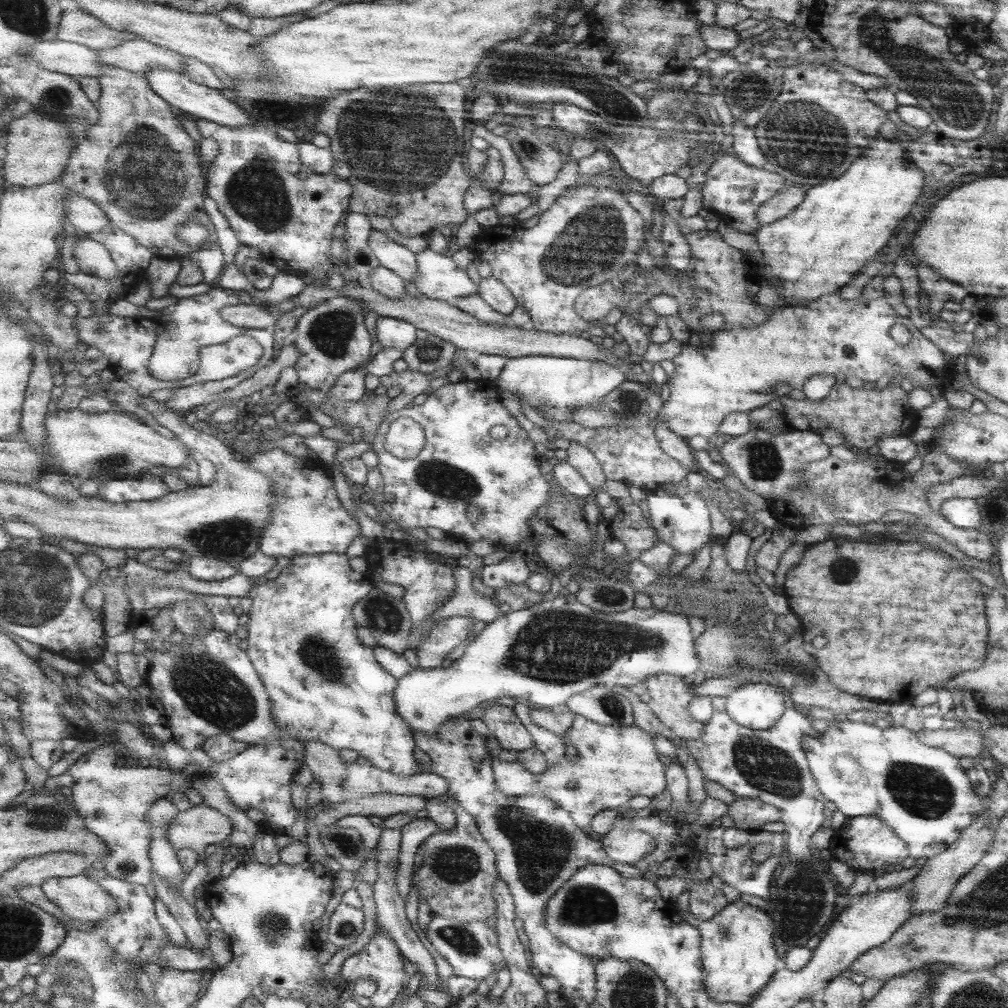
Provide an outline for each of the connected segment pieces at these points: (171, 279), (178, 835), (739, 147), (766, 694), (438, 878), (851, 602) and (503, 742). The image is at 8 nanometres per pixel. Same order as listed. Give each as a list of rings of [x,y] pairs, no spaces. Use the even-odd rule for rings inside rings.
[[[153,258],[149,266],[149,278],[153,280],[153,298],[165,298],[169,296],[169,288],[177,282],[179,274],[183,270],[181,258]]]
[[[195,806],[191,808],[189,812],[181,812],[175,822],[171,824],[171,830],[169,830],[169,840],[171,844],[177,848],[177,850],[183,850],[183,848],[191,848],[191,850],[197,850],[199,854],[203,854],[203,850],[209,846],[209,844],[215,844],[215,846],[221,846],[225,840],[231,840],[233,836],[233,820],[229,816],[225,816],[223,812],[211,808],[211,806]]]
[[[733,118],[733,126],[731,126],[731,136],[733,136],[733,148],[729,148],[729,152],[733,150],[733,156],[739,158],[741,162],[749,164],[749,166],[755,166],[755,168],[763,168],[765,164],[765,158],[763,154],[759,152],[757,148],[757,142],[755,142],[755,132],[751,132],[753,128],[749,128],[747,124],[743,124],[741,120]]]
[[[745,684],[731,690],[725,696],[725,708],[721,716],[731,718],[749,730],[767,730],[779,718],[783,718],[787,700],[781,688],[767,684]]]
[[[457,808],[457,826],[443,834],[435,834],[427,840],[417,854],[417,880],[421,900],[425,900],[433,914],[443,918],[457,918],[459,922],[487,922],[493,914],[497,914],[495,886],[499,884],[497,870],[497,852],[487,842],[473,814],[465,812],[465,808]]]
[[[829,536],[825,542],[807,546],[803,552],[803,558],[797,566],[787,570],[785,582],[783,582],[783,598],[789,604],[791,614],[795,614],[803,626],[801,636],[803,636],[803,650],[811,654],[817,662],[817,666],[823,670],[823,674],[829,678],[833,686],[843,690],[845,694],[855,694],[861,698],[869,698],[871,702],[889,702],[889,704],[911,704],[911,700],[927,690],[935,688],[935,684],[943,684],[955,678],[955,674],[967,674],[975,672],[979,666],[983,666],[983,660],[987,658],[987,616],[983,614],[985,610],[985,598],[981,594],[981,584],[969,576],[969,572],[959,570],[957,562],[951,560],[949,554],[939,552],[937,548],[931,548],[927,544],[917,544],[917,542],[863,542],[859,540],[849,540],[841,536]],[[811,636],[823,636],[827,644],[823,648],[811,648]]]
[[[497,704],[493,708],[487,708],[481,720],[487,724],[487,728],[491,730],[493,738],[499,742],[501,748],[517,750],[517,754],[519,754],[523,750],[533,748],[533,744],[535,744],[531,734],[527,732],[527,728],[515,716],[513,708]]]

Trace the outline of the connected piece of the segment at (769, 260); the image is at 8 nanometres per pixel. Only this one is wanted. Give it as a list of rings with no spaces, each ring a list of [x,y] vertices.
[[[879,134],[875,140],[863,150],[863,154],[851,162],[851,166],[833,180],[821,182],[811,190],[805,190],[805,198],[801,204],[781,220],[775,220],[769,226],[761,226],[753,236],[757,240],[759,250],[763,252],[765,270],[779,280],[781,288],[785,290],[783,296],[789,306],[813,302],[825,294],[839,294],[839,290],[851,282],[861,268],[875,258],[879,248],[887,246],[887,238],[891,230],[895,230],[901,218],[907,216],[913,202],[917,202],[919,194],[923,192],[923,172],[917,170],[913,162],[909,162],[907,154],[899,144],[887,142]]]

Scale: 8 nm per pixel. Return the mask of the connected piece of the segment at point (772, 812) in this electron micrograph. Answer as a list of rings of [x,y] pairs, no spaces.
[[[737,798],[733,804],[729,804],[727,814],[735,822],[735,828],[745,832],[747,828],[757,828],[761,824],[781,822],[781,810],[777,810],[777,806],[769,806],[753,798]]]

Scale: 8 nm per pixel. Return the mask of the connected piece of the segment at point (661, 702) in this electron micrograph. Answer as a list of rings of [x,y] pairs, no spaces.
[[[659,674],[647,680],[651,702],[655,716],[673,732],[673,736],[679,736],[681,740],[693,740],[701,738],[705,732],[705,724],[697,722],[689,708],[693,694],[685,686],[683,678],[673,678],[667,674]]]

